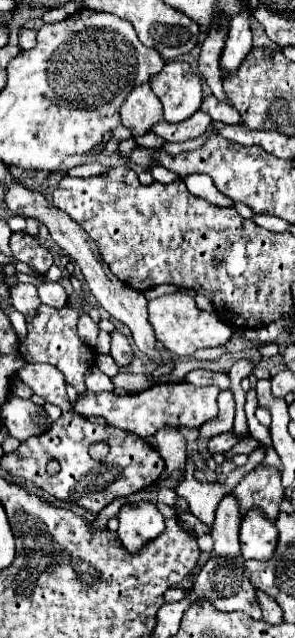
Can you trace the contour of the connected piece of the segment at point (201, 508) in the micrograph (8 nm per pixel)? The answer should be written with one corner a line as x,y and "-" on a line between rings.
263,446
258,447
248,457
248,462
243,467
237,467
235,471
229,473
229,477
223,483
199,483
193,477
193,471
185,471
185,477
181,481
181,485
175,489
189,505
189,511
199,517
203,523
211,525
215,519
215,509
221,501
223,495
231,493
233,485
239,483
243,479
243,475
247,475
259,465
266,455
266,450

